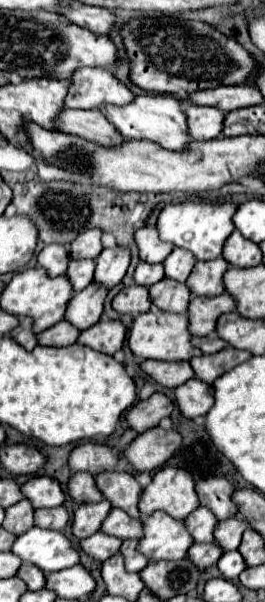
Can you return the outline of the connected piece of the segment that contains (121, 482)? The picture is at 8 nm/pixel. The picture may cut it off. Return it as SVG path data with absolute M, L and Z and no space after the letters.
M118 471L100 473L96 475L96 487L112 503L112 507L126 511L134 519L140 517L138 501L142 495L142 487L134 479L134 475L118 473Z

